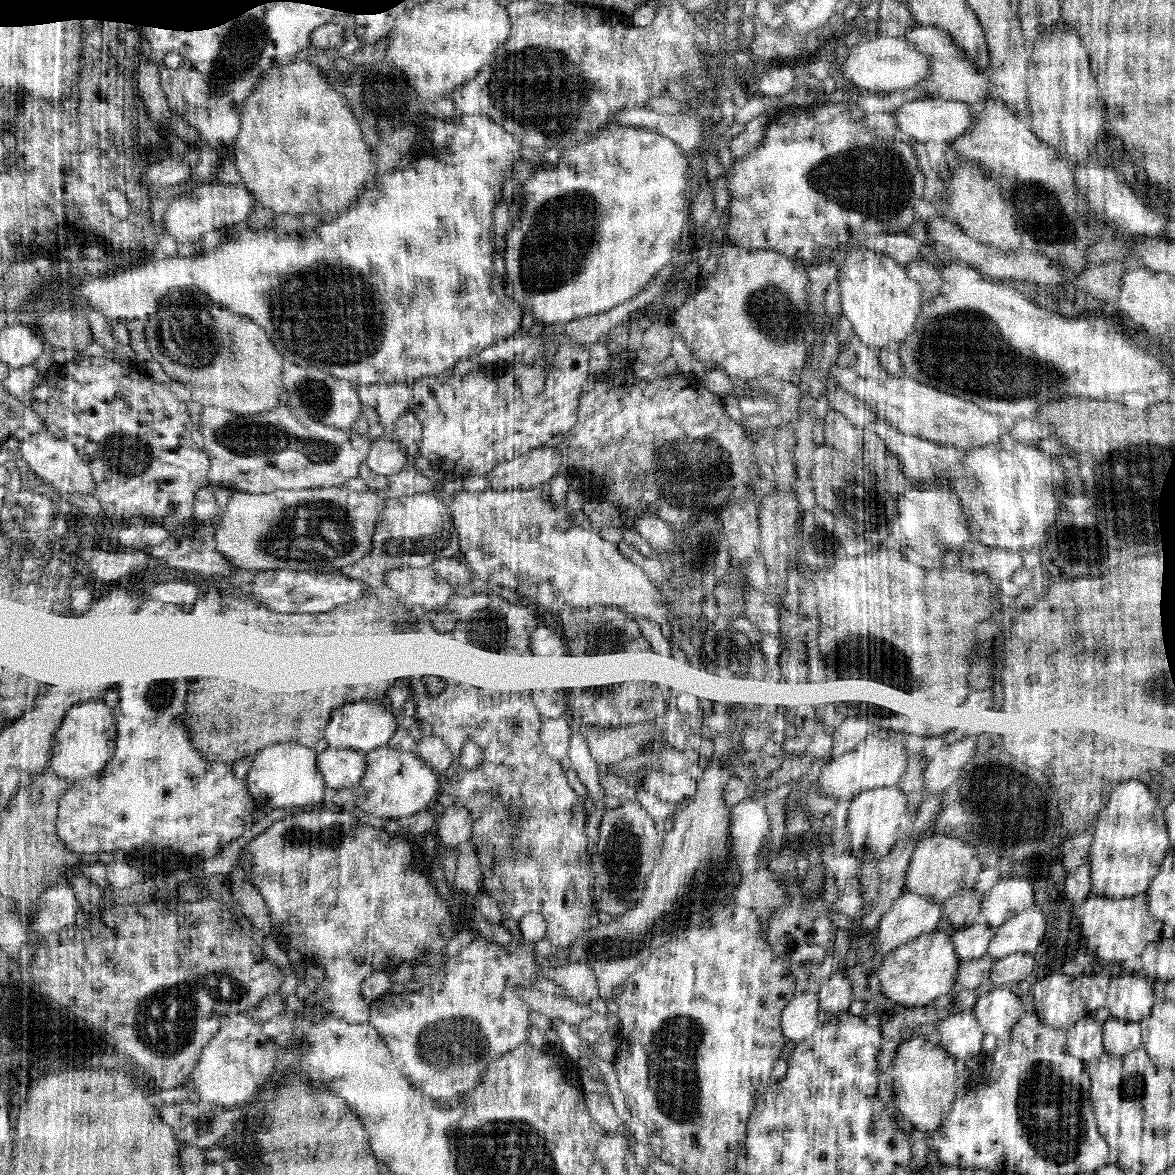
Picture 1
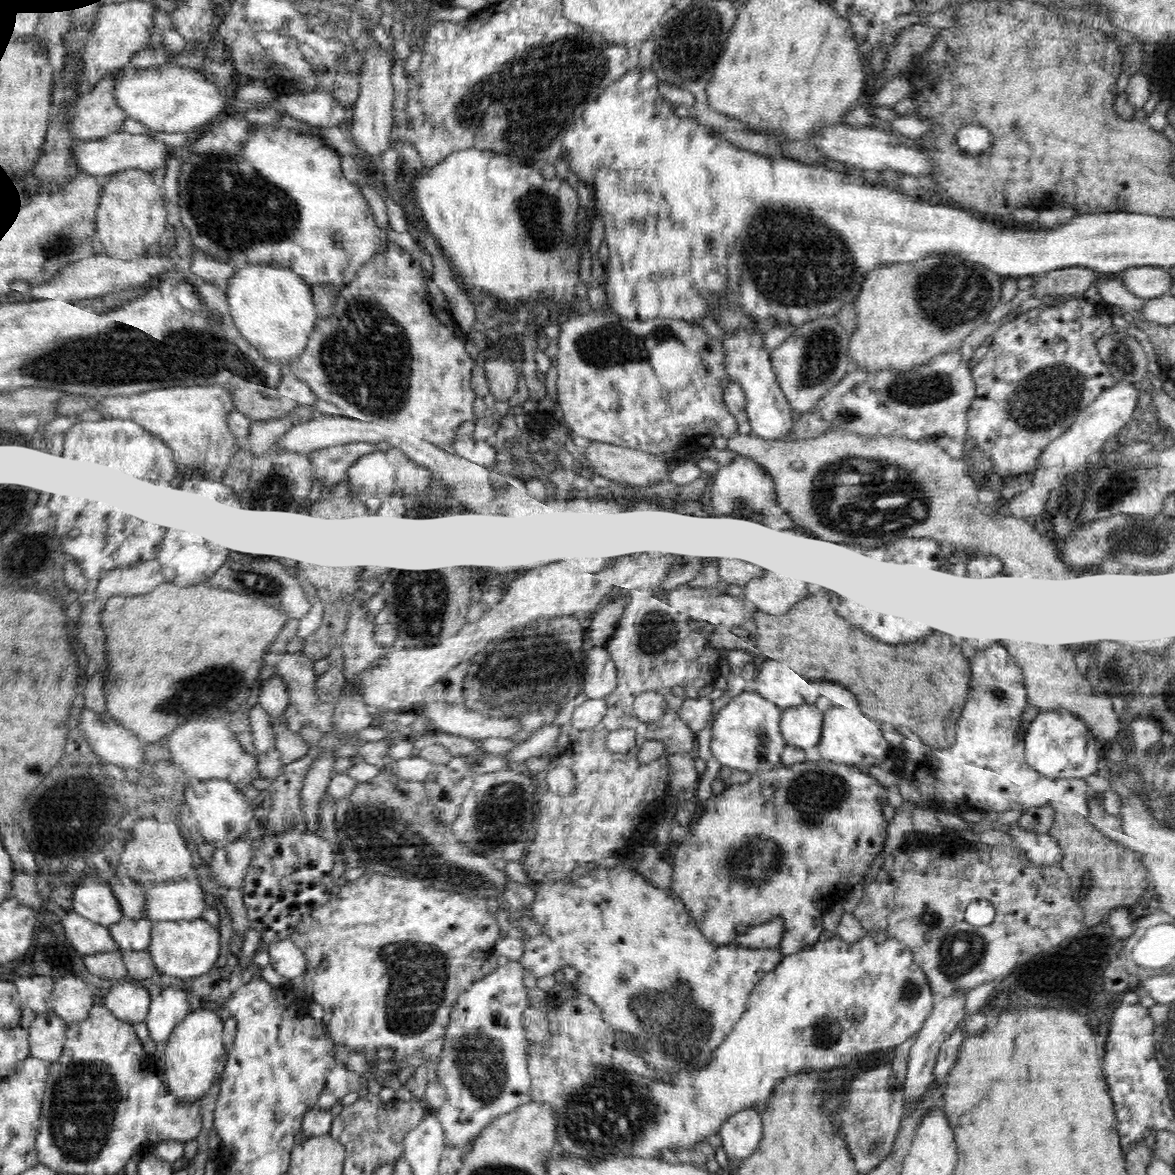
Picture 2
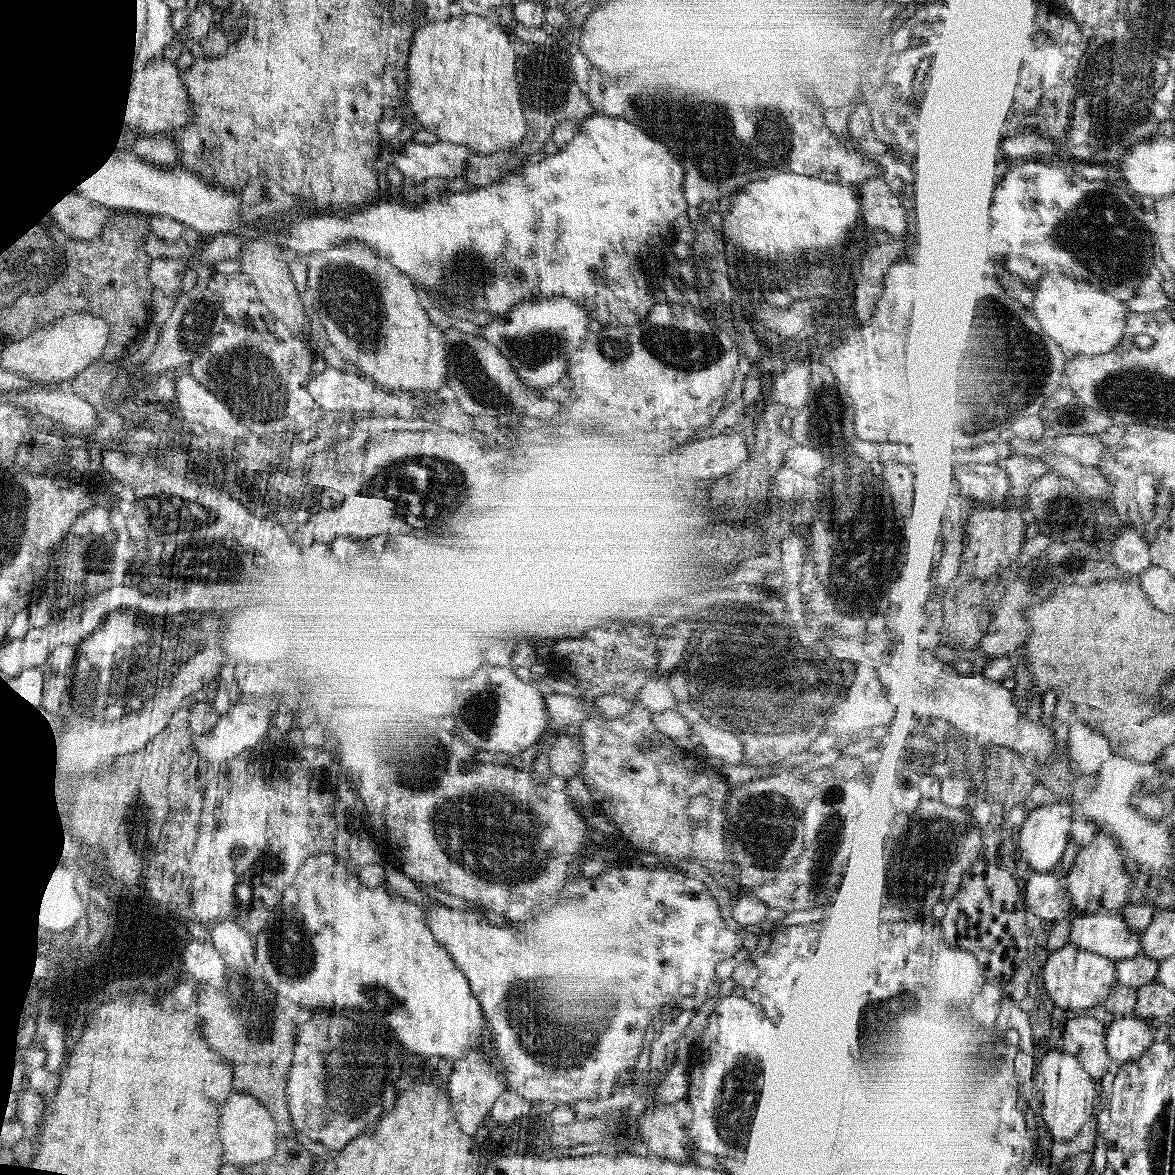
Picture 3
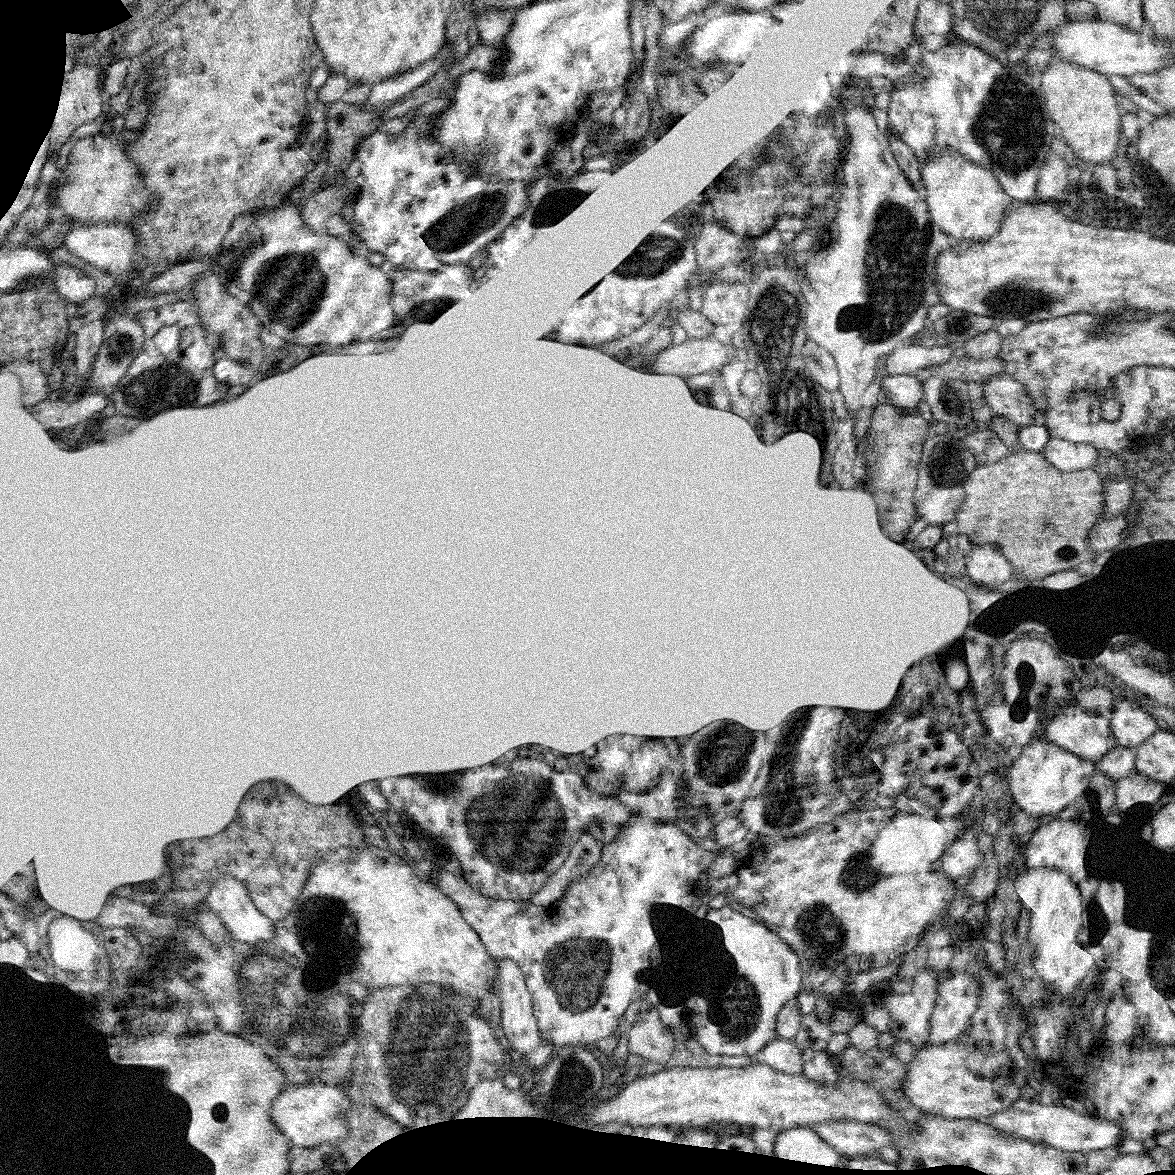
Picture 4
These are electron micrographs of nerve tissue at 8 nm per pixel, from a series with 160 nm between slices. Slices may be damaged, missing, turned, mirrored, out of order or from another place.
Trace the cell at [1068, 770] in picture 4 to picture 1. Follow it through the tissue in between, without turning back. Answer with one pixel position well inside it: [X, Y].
[922, 970]

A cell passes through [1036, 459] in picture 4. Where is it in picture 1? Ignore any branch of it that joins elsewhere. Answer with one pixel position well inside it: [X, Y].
[893, 634]

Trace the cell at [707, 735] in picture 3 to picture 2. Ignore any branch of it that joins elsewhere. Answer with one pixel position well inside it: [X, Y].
[540, 742]

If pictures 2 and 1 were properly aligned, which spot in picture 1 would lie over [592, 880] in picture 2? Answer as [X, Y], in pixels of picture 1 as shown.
[533, 932]

